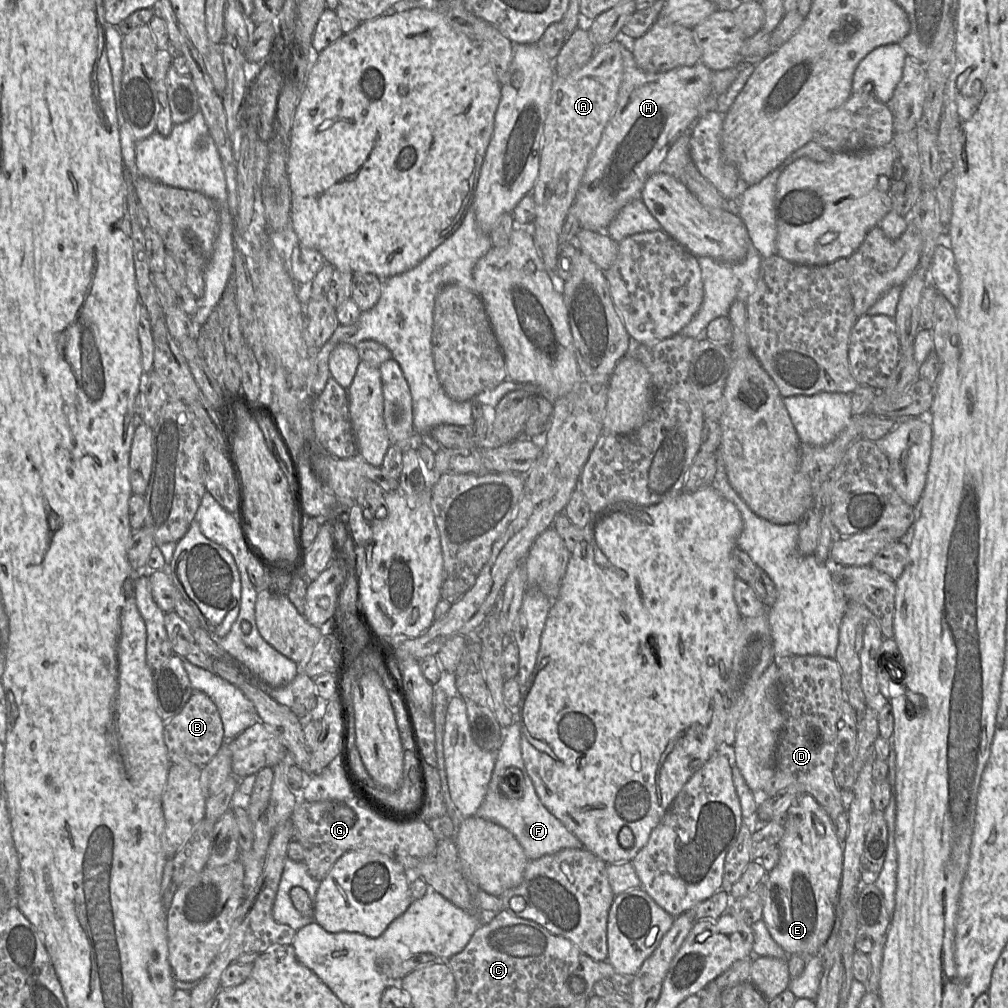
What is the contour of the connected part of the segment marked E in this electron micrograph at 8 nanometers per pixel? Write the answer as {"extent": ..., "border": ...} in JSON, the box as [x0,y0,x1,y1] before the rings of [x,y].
{"extent":[763,794,843,956],"border":[[[803,794],[795,799],[795,802],[789,807],[785,815],[784,823],[784,835],[778,843],[780,850],[780,859],[778,864],[769,872],[767,872],[765,881],[765,894],[763,900],[763,920],[767,926],[767,929],[771,937],[775,942],[782,947],[782,949],[789,955],[798,954],[800,956],[814,956],[817,955],[829,938],[836,914],[836,904],[838,901],[838,894],[840,890],[840,884],[842,879],[843,869],[843,842],[840,842],[836,833],[834,825],[827,815],[825,809],[816,801],[816,799],[810,794]]]}

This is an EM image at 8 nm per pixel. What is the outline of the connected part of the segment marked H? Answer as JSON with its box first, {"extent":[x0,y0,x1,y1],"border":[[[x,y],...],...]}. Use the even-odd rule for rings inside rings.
{"extent":[570,41,714,232],"border":[[[625,41],[622,47],[623,76],[615,111],[602,132],[570,207],[583,229],[605,232],[625,205],[641,199],[647,179],[660,171],[670,147],[695,123],[714,73],[701,61],[662,73],[645,72],[637,66],[629,42]]]}

